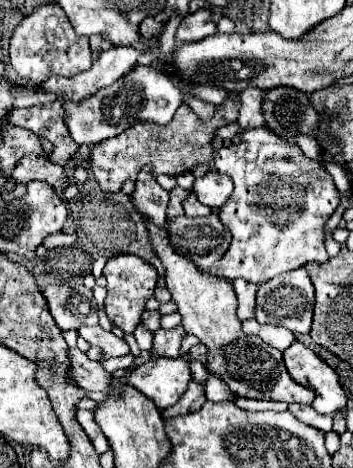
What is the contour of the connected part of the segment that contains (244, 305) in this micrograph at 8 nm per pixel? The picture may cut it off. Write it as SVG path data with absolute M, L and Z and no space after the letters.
M235 278L231 280L235 292L237 292L237 300L239 300L239 310L237 310L237 316L239 320L249 320L255 316L255 292L257 292L257 286L243 280L243 278Z

